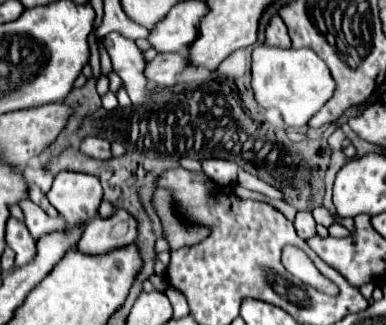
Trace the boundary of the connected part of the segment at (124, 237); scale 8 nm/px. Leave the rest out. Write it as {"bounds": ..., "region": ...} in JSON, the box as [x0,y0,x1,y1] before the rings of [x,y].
{"bounds":[77,209,137,255],"region":[[[115,209],[111,217],[91,219],[77,247],[89,255],[101,255],[133,243],[137,239],[137,227],[137,217],[129,215],[129,211],[125,209]]]}

